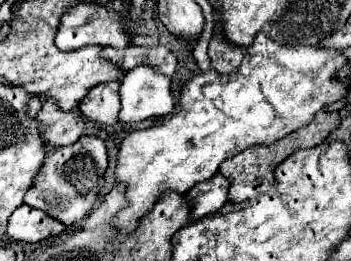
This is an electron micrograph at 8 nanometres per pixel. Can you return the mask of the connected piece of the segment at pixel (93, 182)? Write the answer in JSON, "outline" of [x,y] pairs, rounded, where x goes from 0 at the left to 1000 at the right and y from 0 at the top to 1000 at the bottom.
{"outline":[[[236,517],[225,540],[191,563],[157,563],[134,586],[128,625],[100,678],[88,724],[71,747],[71,778],[83,793],[117,801],[179,862],[202,862],[231,847],[259,816],[276,778],[276,747],[293,724],[293,670],[311,625],[305,563],[282,525]]]}

